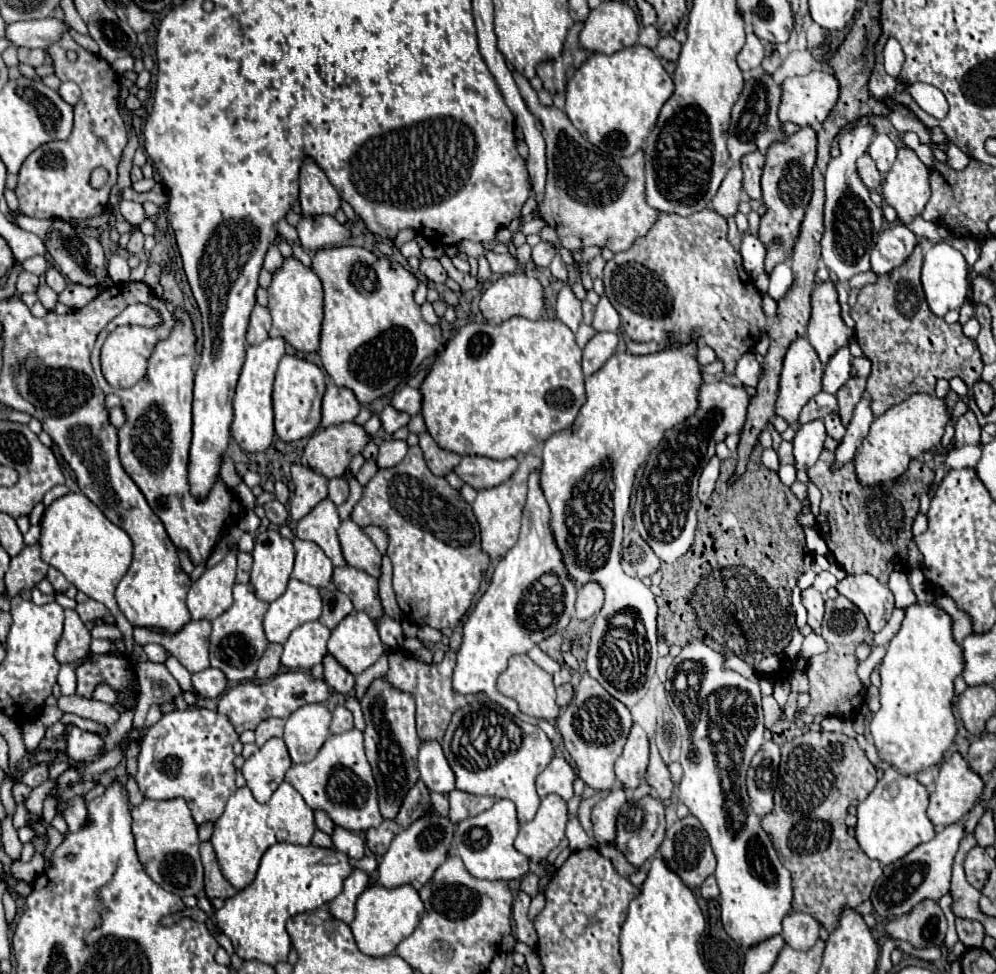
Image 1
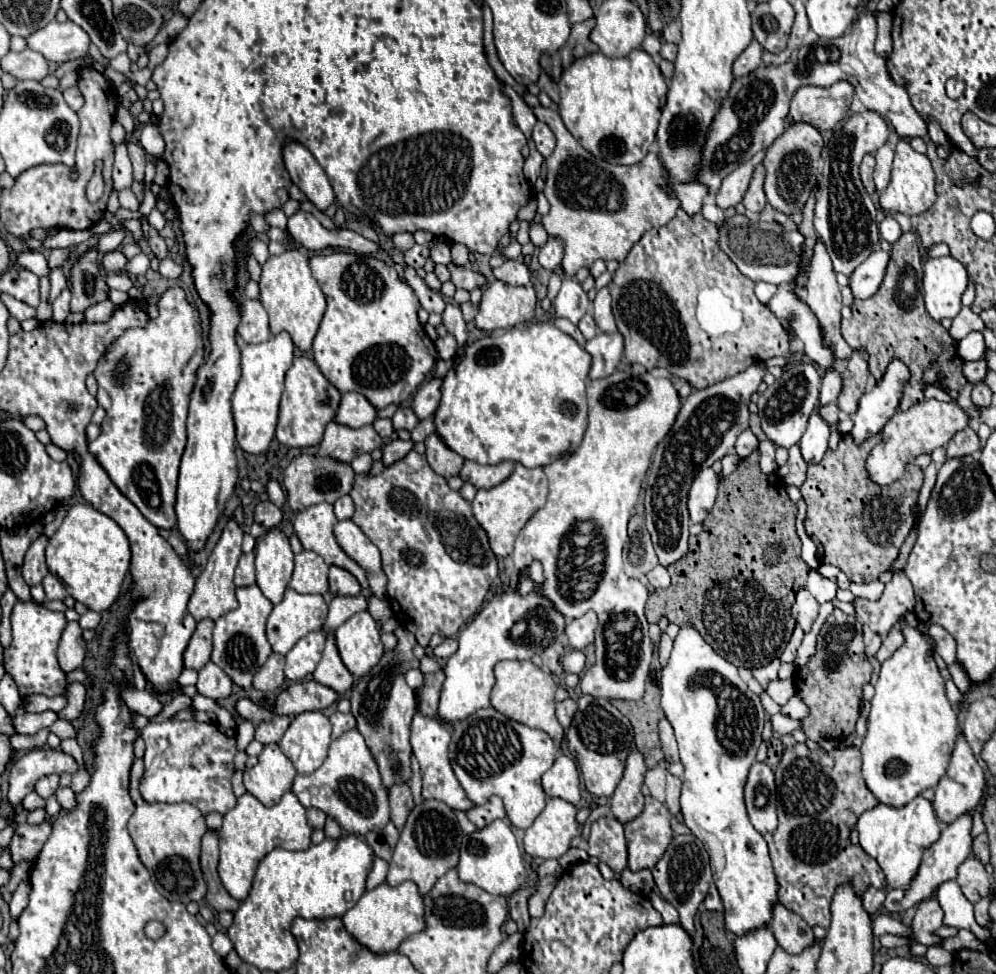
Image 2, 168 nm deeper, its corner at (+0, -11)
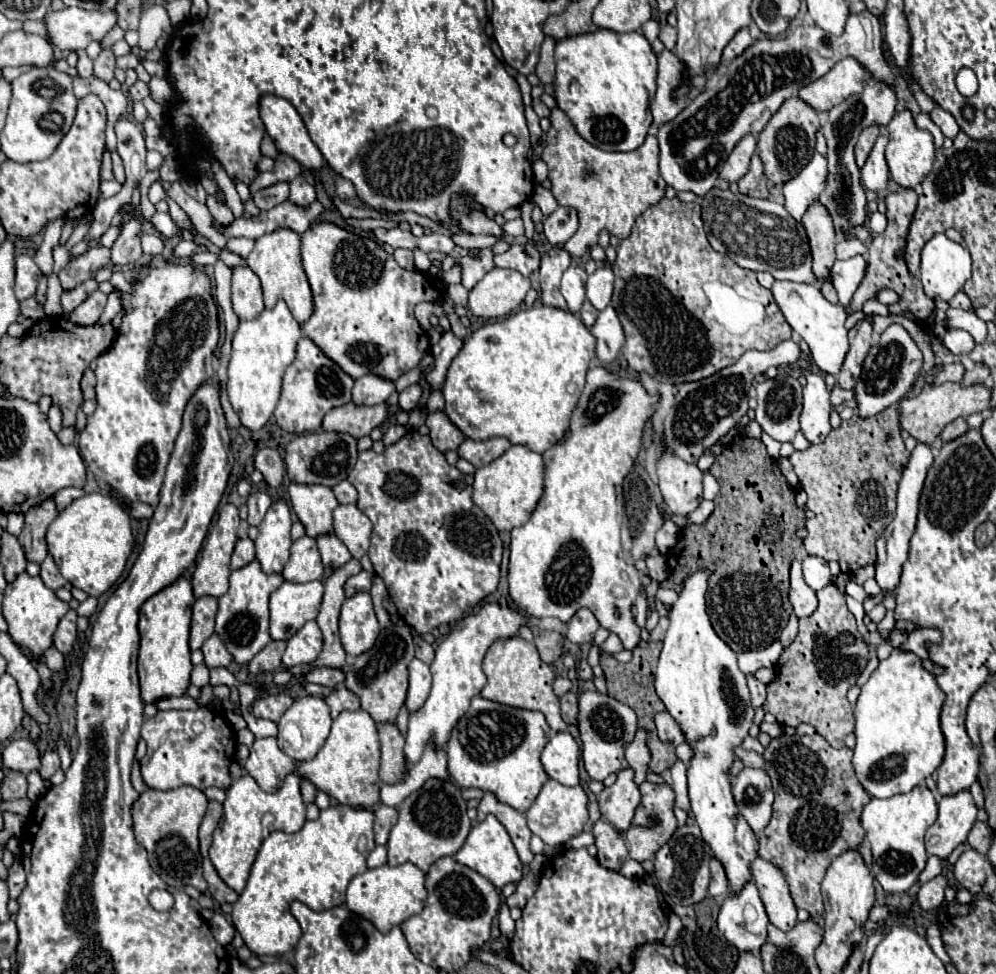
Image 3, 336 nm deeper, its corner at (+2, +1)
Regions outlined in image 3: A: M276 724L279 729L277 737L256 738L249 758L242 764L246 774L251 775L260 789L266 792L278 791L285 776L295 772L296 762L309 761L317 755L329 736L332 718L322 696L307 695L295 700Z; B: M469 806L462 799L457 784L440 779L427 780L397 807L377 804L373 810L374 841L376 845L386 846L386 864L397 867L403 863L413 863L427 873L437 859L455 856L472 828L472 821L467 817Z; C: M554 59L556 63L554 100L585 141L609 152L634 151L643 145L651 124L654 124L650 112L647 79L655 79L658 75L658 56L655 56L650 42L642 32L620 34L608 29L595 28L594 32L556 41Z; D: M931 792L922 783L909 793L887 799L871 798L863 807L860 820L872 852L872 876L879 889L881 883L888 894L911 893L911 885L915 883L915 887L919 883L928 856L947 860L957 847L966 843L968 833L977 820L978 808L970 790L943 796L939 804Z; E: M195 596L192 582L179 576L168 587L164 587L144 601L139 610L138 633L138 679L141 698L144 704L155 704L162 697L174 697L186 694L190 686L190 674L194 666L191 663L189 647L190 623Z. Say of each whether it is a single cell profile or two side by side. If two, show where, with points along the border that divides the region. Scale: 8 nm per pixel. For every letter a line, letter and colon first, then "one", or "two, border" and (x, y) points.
A: two, border (276, 737), (277, 745), (296, 761)
B: two, border (397, 807), (397, 820), (390, 829), (386, 845)
C: one
D: two, border (938, 804), (936, 818), (923, 835), (924, 849), (928, 855)
E: one

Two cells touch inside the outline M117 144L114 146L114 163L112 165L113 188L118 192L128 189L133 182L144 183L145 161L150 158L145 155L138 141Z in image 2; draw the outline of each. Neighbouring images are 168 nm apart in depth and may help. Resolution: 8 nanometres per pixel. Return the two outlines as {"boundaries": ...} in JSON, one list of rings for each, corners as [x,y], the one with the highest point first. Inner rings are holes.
{"boundaries":[[[[131,140],[126,142],[129,160],[131,160],[132,164],[132,177],[134,182],[144,183],[143,175],[145,175],[145,161],[148,161],[150,158],[148,154],[145,155],[146,151],[139,145],[138,141],[133,141],[134,143],[130,143]]],[[[126,143],[114,146],[114,163],[112,165],[113,188],[118,192],[132,186],[132,164],[129,160]]]]}

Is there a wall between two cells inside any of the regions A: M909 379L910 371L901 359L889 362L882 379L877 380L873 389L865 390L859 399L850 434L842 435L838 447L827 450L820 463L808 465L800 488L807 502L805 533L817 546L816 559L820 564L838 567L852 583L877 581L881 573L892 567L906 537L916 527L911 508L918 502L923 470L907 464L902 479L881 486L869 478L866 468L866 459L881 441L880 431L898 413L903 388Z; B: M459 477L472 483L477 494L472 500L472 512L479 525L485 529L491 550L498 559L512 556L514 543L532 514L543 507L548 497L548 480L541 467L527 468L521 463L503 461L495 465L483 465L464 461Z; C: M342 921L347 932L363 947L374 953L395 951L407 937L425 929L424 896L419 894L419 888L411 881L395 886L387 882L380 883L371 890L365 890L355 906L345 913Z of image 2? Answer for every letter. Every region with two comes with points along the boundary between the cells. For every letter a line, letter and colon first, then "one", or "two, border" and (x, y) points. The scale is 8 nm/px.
A: two, border (850, 433), (851, 438), (856, 443), (870, 437), (875, 432), (879, 434)
B: two, border (514, 463), (512, 471), (502, 481), (489, 488), (478, 489)
C: one

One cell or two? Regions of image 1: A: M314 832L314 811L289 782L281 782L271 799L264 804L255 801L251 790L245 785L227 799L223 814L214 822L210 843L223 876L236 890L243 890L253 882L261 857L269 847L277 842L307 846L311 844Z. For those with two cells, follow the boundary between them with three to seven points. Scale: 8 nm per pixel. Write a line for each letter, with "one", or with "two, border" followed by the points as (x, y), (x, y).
A: one

